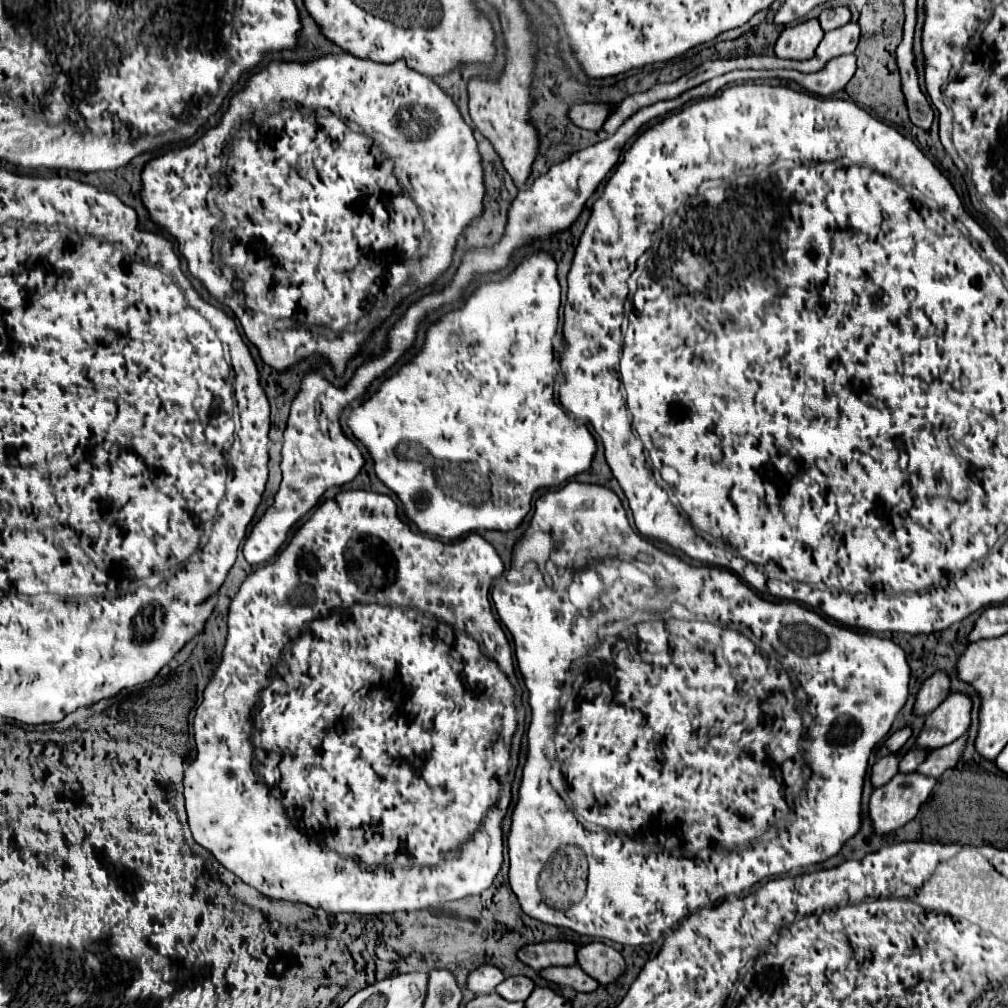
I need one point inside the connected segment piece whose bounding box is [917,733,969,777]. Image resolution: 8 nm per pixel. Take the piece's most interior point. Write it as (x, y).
(939, 760)

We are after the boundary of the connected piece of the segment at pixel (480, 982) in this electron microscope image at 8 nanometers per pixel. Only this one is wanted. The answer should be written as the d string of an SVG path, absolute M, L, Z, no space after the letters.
M483 965L483 967L479 967L479 969L475 969L471 975L469 975L469 979L467 979L467 987L471 989L471 991L475 991L475 993L491 993L491 991L495 991L495 987L501 983L501 981L505 981L507 979L507 975L499 969L499 967L495 967L495 965Z

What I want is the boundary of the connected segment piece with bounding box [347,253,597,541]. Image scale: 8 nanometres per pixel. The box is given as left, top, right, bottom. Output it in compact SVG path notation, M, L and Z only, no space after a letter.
M535 253L505 279L501 281L489 281L483 283L475 293L471 293L465 299L465 305L445 315L437 325L429 329L425 345L413 355L393 377L389 377L379 391L367 399L363 405L351 411L347 425L351 427L353 435L369 447L369 453L375 461L375 473L377 477L397 493L401 499L407 517L417 525L419 531L441 537L443 541L451 541L467 531L475 529L495 529L495 531L511 531L515 529L523 517L531 509L531 497L541 487L559 487L569 477L583 473L589 469L593 453L597 449L593 435L589 433L587 425L575 421L569 417L569 413L557 405L553 397L553 383L555 383L555 337L557 337L557 325L559 325L559 307L561 305L561 287L555 277L557 265L555 261L545 253Z

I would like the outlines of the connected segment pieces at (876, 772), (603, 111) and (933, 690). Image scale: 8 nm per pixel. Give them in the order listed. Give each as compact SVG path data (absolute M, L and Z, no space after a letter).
M887 753L885 757L881 757L873 769L871 769L871 781L873 781L873 787L881 787L885 785L893 775L897 775L897 765L901 761L901 755L899 753Z
M583 103L583 105L573 105L569 111L571 121L581 127L581 129L589 129L589 131L601 131L601 127L605 125L607 115L613 113L615 105L607 105L607 103Z
M935 671L921 685L921 691L915 703L915 711L921 715L927 715L941 703L941 699L945 699L945 695L949 695L949 689L951 689L951 677L945 671Z

